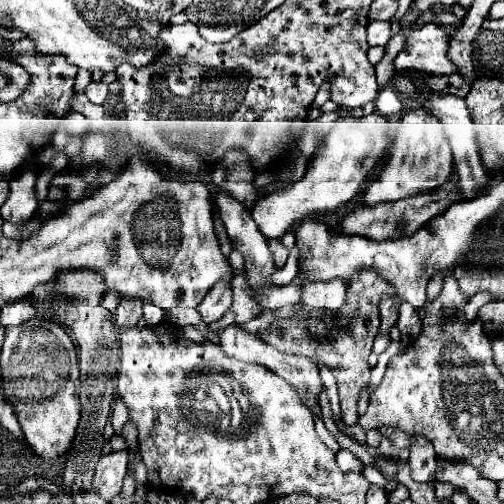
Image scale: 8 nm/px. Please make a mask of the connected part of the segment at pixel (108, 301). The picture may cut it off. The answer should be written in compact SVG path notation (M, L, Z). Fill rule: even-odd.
M107 291L105 297L102 297L101 300L101 305L111 313L115 312L115 309L119 307L119 303L121 303L121 295L115 293L115 291Z

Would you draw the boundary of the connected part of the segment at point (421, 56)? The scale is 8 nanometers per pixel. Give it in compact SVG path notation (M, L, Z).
M425 23L405 37L403 51L395 57L395 67L397 71L415 69L431 75L457 73L455 65L447 59L447 51L449 31L435 23Z

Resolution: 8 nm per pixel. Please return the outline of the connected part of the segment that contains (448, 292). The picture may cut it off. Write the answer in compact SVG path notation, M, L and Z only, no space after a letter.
M451 273L445 275L443 291L433 303L439 303L441 309L457 309L457 313L463 313L463 307L465 307L467 299L461 295L459 285L457 285L457 281L455 281L455 277Z

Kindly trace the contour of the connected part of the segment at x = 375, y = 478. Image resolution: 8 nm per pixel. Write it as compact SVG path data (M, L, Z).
M365 467L365 469L363 469L363 475L369 479L369 483L373 483L373 485L377 485L377 487L387 485L387 479L385 479L385 477L381 475L381 471L375 469L375 467Z

